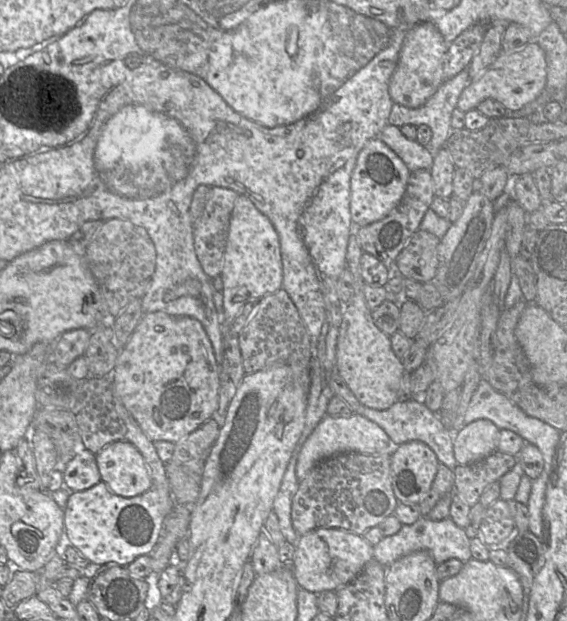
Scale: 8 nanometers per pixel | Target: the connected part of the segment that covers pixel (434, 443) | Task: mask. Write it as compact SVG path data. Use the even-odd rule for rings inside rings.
M421 399L398 401L386 410L375 410L362 405L356 413L378 424L387 433L393 446L415 440L422 441L435 452L440 463L452 470L457 467L453 450L454 433L443 425L439 415L432 412Z

